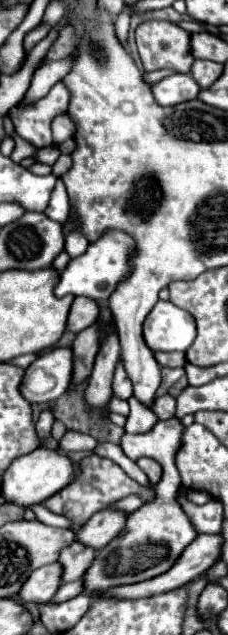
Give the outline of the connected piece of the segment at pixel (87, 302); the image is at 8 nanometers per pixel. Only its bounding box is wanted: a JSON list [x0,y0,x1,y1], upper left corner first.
[67,296,99,334]

